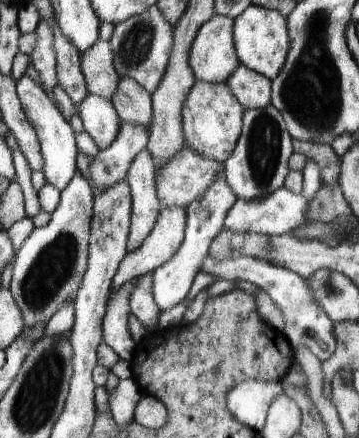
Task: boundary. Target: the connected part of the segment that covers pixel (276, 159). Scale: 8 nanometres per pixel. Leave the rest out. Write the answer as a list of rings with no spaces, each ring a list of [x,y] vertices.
[[[273,107],[246,109],[241,121],[241,135],[231,157],[223,163],[227,185],[237,195],[237,200],[253,201],[271,195],[283,187],[289,173],[289,158],[293,151],[293,136],[289,135],[283,115]]]

